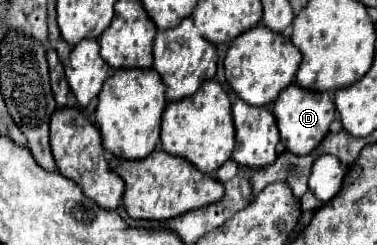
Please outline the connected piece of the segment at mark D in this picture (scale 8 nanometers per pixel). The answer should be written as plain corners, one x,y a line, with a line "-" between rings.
291,84
275,100
273,114
277,118
281,142
287,146
287,150
295,156
305,156
329,134
329,124
335,120
335,104
329,92
309,92
307,88

